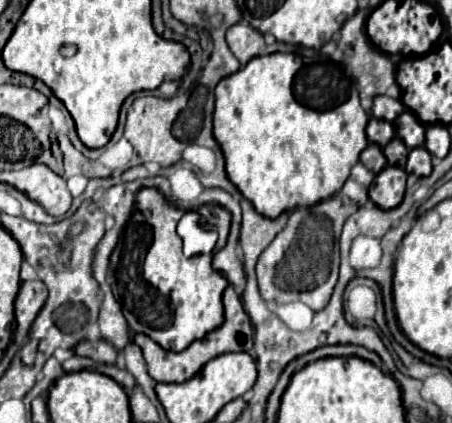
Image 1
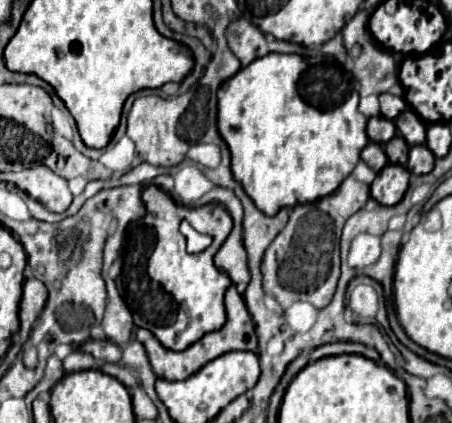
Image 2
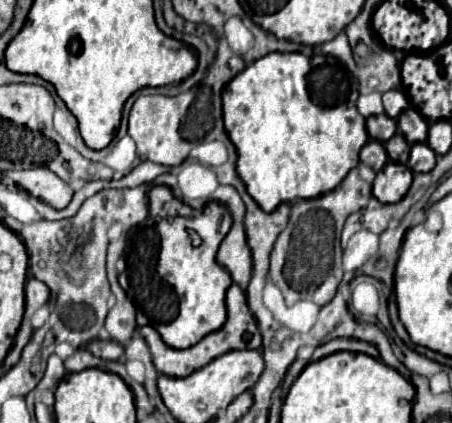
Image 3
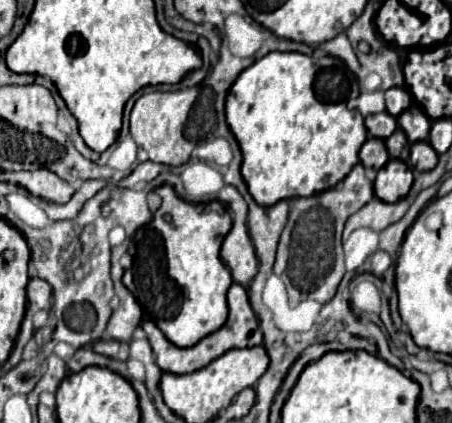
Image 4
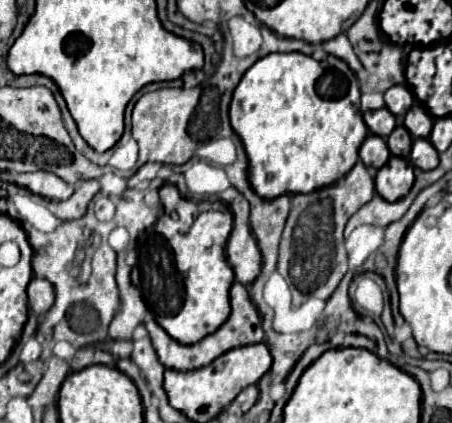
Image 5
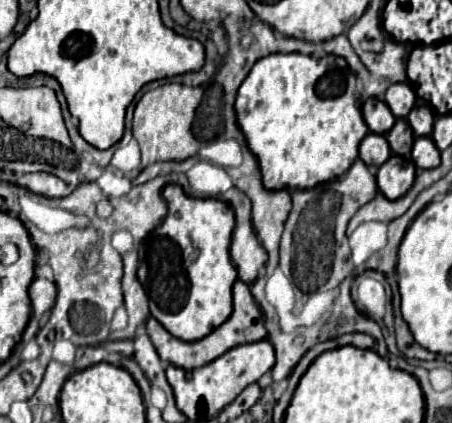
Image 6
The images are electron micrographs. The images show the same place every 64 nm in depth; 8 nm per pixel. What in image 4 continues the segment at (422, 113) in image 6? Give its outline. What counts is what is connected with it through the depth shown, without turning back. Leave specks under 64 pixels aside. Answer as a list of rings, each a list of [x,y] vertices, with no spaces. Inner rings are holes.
[[[412,106],[406,112],[402,112],[398,116],[398,124],[402,126],[402,130],[406,132],[410,142],[418,142],[418,140],[426,140],[428,138],[428,128],[430,128],[430,120],[426,114],[422,114],[424,110],[420,106]]]

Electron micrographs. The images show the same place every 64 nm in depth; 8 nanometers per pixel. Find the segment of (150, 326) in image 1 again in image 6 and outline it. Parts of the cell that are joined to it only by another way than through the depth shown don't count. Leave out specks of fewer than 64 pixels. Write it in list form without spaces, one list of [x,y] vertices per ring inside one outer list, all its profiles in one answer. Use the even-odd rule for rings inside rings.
[[[168,184],[162,196],[168,202],[168,214],[142,244],[138,278],[148,292],[152,316],[172,336],[194,342],[232,314],[232,286],[238,280],[228,252],[234,210],[218,198],[190,198],[178,184]]]

